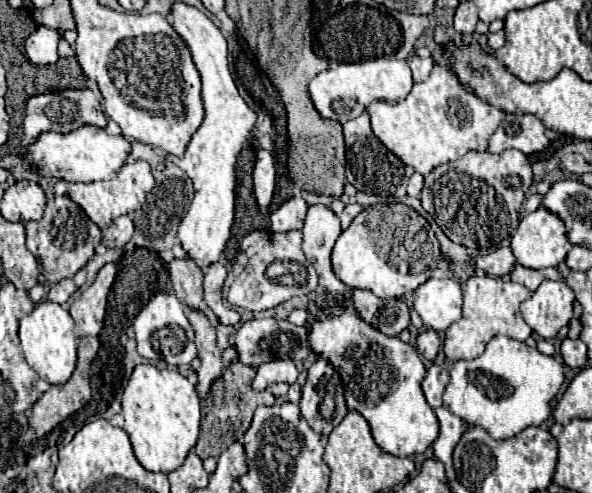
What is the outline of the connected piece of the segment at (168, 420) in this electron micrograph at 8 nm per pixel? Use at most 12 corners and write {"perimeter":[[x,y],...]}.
{"perimeter":[[137,365],[123,417],[137,461],[183,465],[201,399],[177,371]]}

